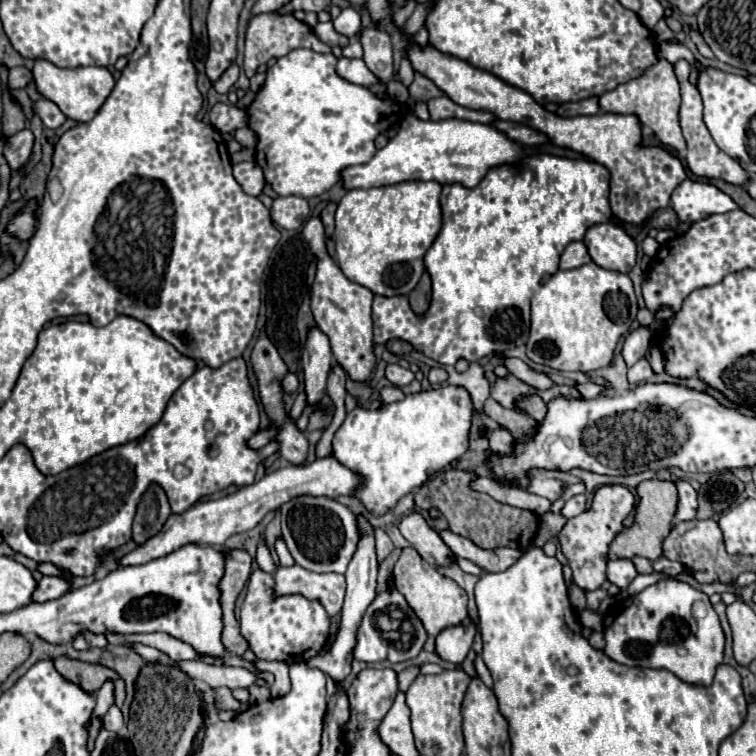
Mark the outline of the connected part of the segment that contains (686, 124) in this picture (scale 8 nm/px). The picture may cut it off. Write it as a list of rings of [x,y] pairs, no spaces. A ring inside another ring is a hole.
[[[680,59],[674,63],[674,71],[676,71],[676,79],[680,83],[680,93],[682,93],[682,107],[680,107],[680,127],[682,127],[682,135],[688,143],[688,157],[686,157],[686,165],[688,169],[698,175],[698,177],[706,177],[706,179],[722,179],[726,183],[732,185],[744,185],[748,179],[748,173],[740,167],[740,163],[736,163],[736,159],[732,159],[730,155],[726,155],[720,147],[716,147],[714,139],[710,137],[704,121],[702,121],[702,97],[696,89],[696,85],[690,83],[690,73],[696,69],[696,65],[688,63],[686,59]]]

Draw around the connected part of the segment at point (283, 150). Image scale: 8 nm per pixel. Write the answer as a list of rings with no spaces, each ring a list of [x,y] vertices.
[[[296,49],[280,57],[266,73],[266,81],[248,111],[248,127],[256,133],[256,163],[264,171],[266,183],[282,197],[300,195],[316,197],[326,193],[340,181],[346,167],[362,165],[376,153],[374,141],[382,129],[390,129],[400,117],[400,103],[386,97],[376,97],[370,89],[348,83],[336,73],[336,57],[332,53],[316,53],[308,49]]]

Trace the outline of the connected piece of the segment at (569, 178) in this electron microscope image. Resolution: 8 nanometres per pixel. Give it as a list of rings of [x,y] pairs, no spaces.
[[[530,155],[518,167],[504,165],[500,169],[498,167],[496,169],[490,169],[488,175],[474,189],[466,189],[462,185],[444,185],[444,189],[442,189],[442,201],[440,201],[442,203],[442,229],[440,229],[438,237],[434,239],[432,247],[426,251],[426,271],[432,277],[432,301],[430,301],[430,309],[426,311],[424,317],[416,317],[414,311],[408,307],[408,299],[406,297],[396,297],[396,299],[376,297],[376,305],[372,307],[374,341],[376,343],[386,343],[388,339],[410,341],[414,345],[414,349],[422,351],[426,357],[438,361],[440,365],[454,365],[460,357],[464,357],[468,361],[478,361],[484,355],[490,355],[490,353],[496,353],[496,351],[508,351],[508,349],[524,343],[528,339],[528,333],[530,333],[530,299],[532,299],[532,289],[536,285],[540,285],[544,281],[544,277],[554,275],[558,271],[560,253],[564,251],[564,247],[568,243],[584,239],[584,233],[586,233],[586,229],[590,225],[596,225],[596,223],[602,223],[602,221],[608,221],[610,219],[612,211],[610,211],[610,203],[608,203],[608,181],[610,181],[610,173],[600,163],[586,161],[586,159],[554,157],[554,155]]]

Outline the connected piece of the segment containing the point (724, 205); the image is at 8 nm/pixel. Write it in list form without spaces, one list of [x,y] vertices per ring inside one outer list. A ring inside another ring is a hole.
[[[682,181],[670,199],[672,209],[678,213],[680,221],[694,223],[700,221],[706,215],[712,213],[728,213],[736,209],[738,205],[720,189],[716,189],[710,183],[698,183],[698,181]]]

